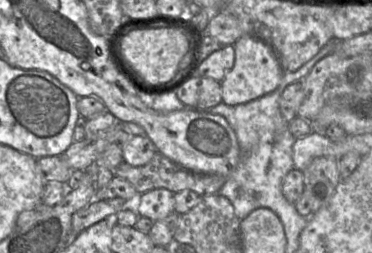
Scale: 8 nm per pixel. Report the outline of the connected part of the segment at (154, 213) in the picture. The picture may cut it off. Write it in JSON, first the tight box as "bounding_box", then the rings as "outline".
{"bounding_box":[135,188,175,222],"outline":[[[165,188],[142,193],[135,202],[135,210],[153,222],[163,220],[175,212],[174,193]]]}

